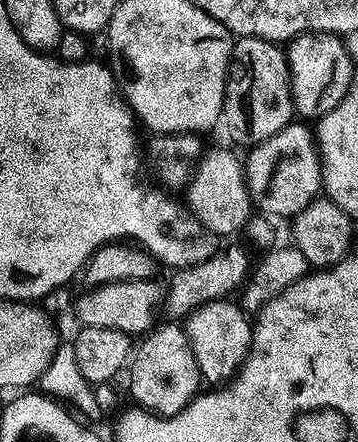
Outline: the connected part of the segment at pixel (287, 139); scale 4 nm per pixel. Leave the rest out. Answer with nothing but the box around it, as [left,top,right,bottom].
[244,122,322,218]

